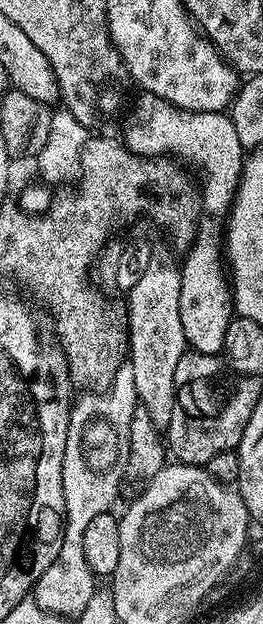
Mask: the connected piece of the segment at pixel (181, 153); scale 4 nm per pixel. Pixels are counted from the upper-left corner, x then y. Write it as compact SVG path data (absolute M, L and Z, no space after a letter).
M141 92L140 98L132 105L128 118L124 121L124 134L122 140L131 153L137 153L139 157L154 157L157 159L175 159L177 162L189 165L189 170L196 169L195 176L198 178L200 190L200 204L203 212L212 217L227 218L236 193L240 189L240 174L244 172L246 150L242 143L238 143L238 131L234 131L234 123L227 112L211 113L210 111L190 111L180 109L174 103L162 99L153 93Z

